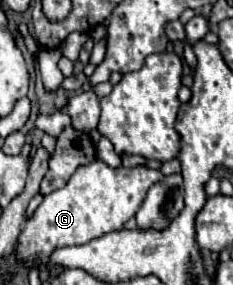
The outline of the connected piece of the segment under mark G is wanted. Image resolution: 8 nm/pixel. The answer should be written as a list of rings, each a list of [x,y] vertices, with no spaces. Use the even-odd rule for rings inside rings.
[[[93,160],[87,166],[79,166],[69,182],[53,194],[47,194],[35,214],[23,224],[17,240],[17,258],[27,266],[33,262],[43,262],[49,266],[49,254],[55,248],[87,244],[101,234],[121,230],[123,224],[133,218],[143,204],[147,190],[161,178],[163,174],[149,166],[111,168],[103,160]]]

